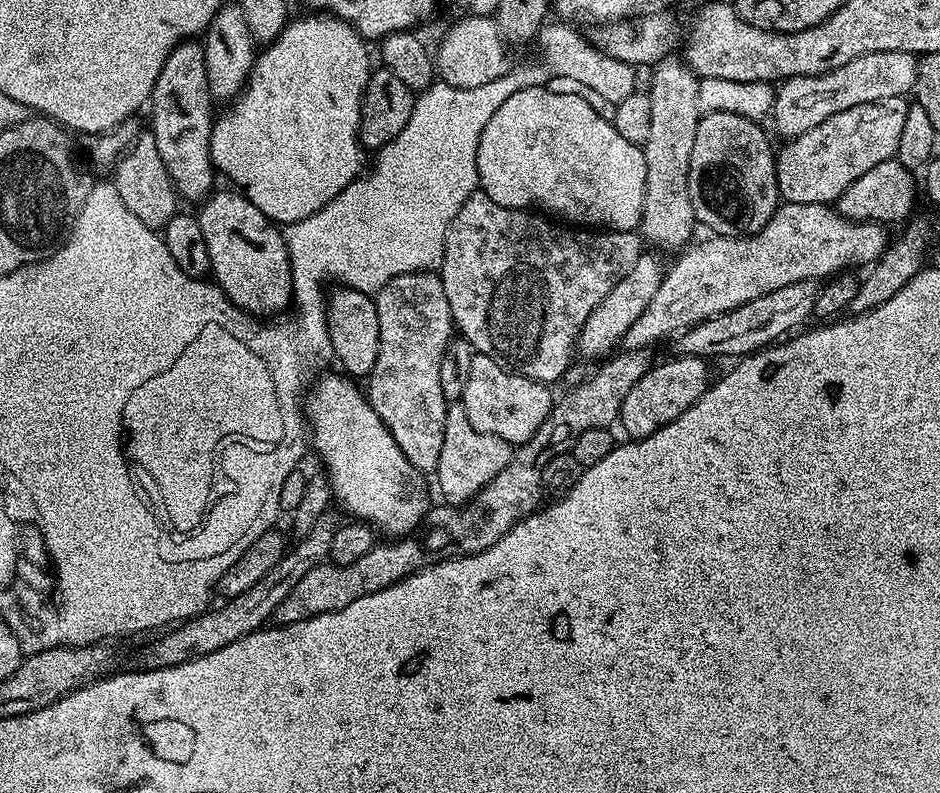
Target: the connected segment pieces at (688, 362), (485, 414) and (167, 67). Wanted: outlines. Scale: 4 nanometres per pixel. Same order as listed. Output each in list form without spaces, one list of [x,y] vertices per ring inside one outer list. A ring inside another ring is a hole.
[[[672,356],[665,364],[653,363],[648,372],[634,382],[620,407],[618,424],[624,427],[625,437],[634,440],[646,438],[690,410],[710,386],[708,364],[709,361],[702,356]]]
[[[476,354],[473,355],[462,403],[466,418],[470,418],[474,430],[482,430],[482,434],[494,434],[513,446],[519,446],[534,438],[538,426],[546,422],[554,403],[552,391],[549,385],[510,372],[498,362]]]
[[[195,39],[177,44],[164,59],[162,74],[154,82],[150,97],[152,125],[150,131],[156,139],[162,166],[170,174],[170,182],[176,188],[181,201],[200,202],[213,191],[212,176],[212,125],[214,123],[214,101],[208,89],[206,58],[203,43]]]

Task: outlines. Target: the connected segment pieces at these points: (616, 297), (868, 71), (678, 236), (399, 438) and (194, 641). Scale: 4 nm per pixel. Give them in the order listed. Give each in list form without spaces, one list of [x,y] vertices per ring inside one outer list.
[[[645,251],[638,258],[638,262],[634,262],[634,266],[630,266],[630,274],[623,276],[618,282],[618,286],[614,286],[614,290],[610,290],[610,294],[606,294],[606,298],[602,298],[602,302],[598,302],[598,306],[594,306],[590,318],[586,318],[580,336],[576,340],[576,352],[579,355],[584,355],[588,360],[600,362],[617,351],[626,330],[630,330],[630,326],[634,326],[634,321],[640,317],[642,310],[646,310],[646,306],[650,306],[650,298],[654,298],[654,294],[658,294],[658,286],[662,286],[666,264],[663,264],[659,258],[661,259],[655,251]]]
[[[875,52],[862,54],[846,62],[846,66],[838,66],[826,74],[795,76],[783,81],[776,88],[776,104],[772,108],[771,119],[776,120],[776,128],[784,135],[784,138],[791,138],[806,134],[806,130],[818,126],[818,122],[826,122],[826,118],[842,110],[850,110],[850,106],[862,106],[866,102],[878,102],[882,98],[907,97],[916,87],[917,63],[917,57],[910,52]]]
[[[680,58],[660,61],[653,72],[656,73],[652,76],[652,88],[647,89],[650,138],[642,146],[646,158],[646,198],[638,232],[647,243],[649,240],[653,244],[649,244],[653,249],[675,253],[693,239],[692,231],[698,228],[690,202],[690,153],[694,150],[694,134],[698,134],[702,115],[700,80]]]
[[[435,271],[403,272],[375,293],[378,310],[378,362],[366,377],[366,395],[370,406],[382,418],[390,430],[398,450],[410,458],[419,472],[435,473],[438,458],[442,455],[442,437],[446,434],[446,414],[449,402],[444,400],[441,389],[441,363],[444,351],[454,336],[454,325],[450,314],[450,302],[446,302],[446,290]]]
[[[328,514],[321,516],[314,530],[299,537],[295,541],[297,544],[293,548],[291,545],[285,551],[284,557],[274,562],[274,570],[269,570],[262,579],[254,582],[250,590],[225,599],[221,608],[213,607],[211,610],[205,610],[199,616],[169,627],[163,634],[157,635],[160,636],[157,640],[152,640],[145,646],[144,653],[140,656],[141,665],[144,668],[178,666],[199,656],[214,654],[214,650],[222,650],[222,646],[230,646],[230,642],[238,642],[238,638],[259,632],[275,617],[278,605],[285,600],[286,594],[290,594],[290,590],[294,590],[300,579],[308,571],[314,570],[314,566],[323,564],[329,559],[330,542],[333,541],[338,527],[337,521],[332,521],[330,517]]]

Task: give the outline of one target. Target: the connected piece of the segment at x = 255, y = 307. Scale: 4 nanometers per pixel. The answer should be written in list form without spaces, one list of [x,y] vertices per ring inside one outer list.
[[[213,191],[199,205],[198,219],[202,226],[202,234],[206,238],[206,251],[210,253],[211,275],[219,284],[230,302],[234,302],[241,310],[257,318],[276,318],[284,307],[292,304],[292,263],[288,257],[288,247],[284,241],[284,233],[273,224],[254,202],[247,200],[239,191]]]

